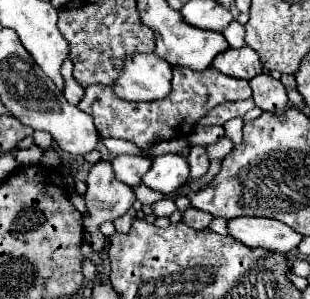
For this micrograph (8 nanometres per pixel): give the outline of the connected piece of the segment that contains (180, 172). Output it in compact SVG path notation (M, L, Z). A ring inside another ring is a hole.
M162 154L152 160L152 168L144 174L142 182L162 194L172 194L188 182L188 162L180 154Z

